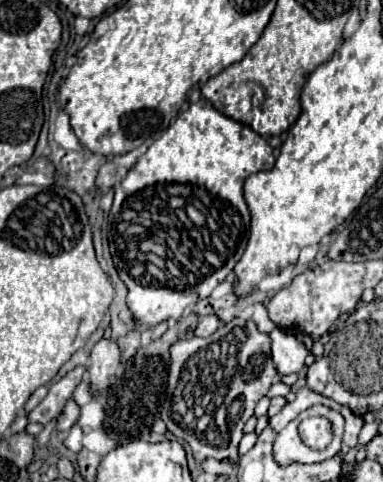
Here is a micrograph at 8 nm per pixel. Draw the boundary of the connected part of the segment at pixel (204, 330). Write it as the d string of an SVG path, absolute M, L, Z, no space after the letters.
M207 315L207 317L203 317L201 321L199 321L199 325L197 325L197 329L193 331L197 337L209 337L209 335L213 335L215 331L217 331L217 327L219 327L219 319L215 317L215 315Z

